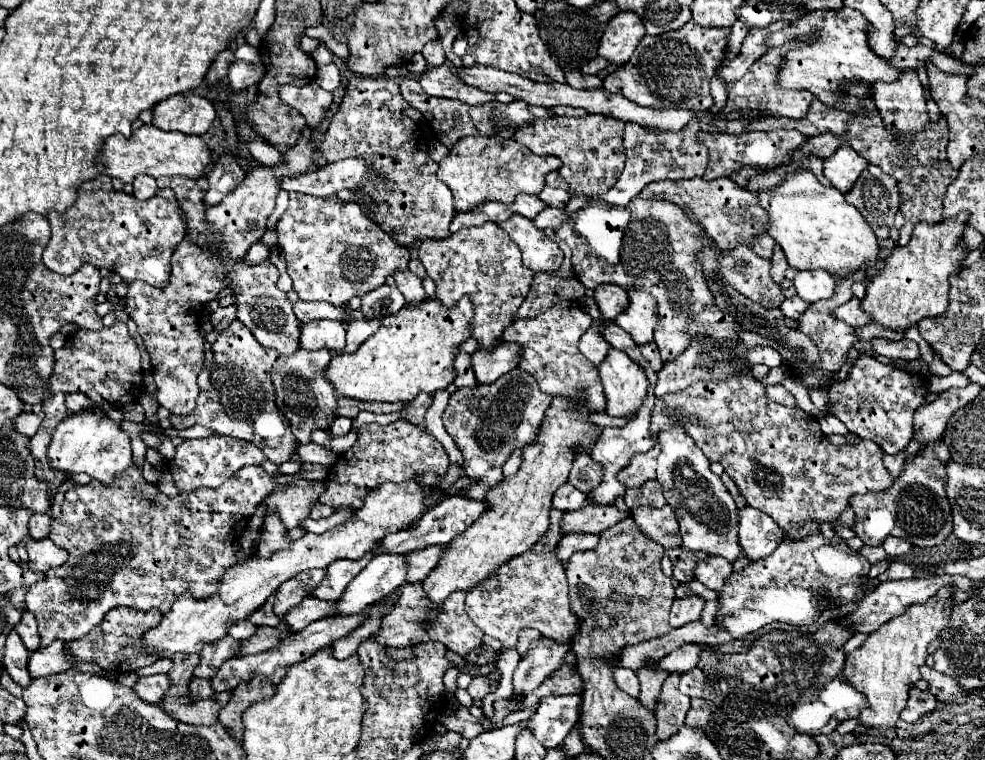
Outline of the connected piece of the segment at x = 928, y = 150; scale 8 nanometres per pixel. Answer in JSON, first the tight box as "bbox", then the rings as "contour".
{"bbox":[747,98,957,246],"contour":[[[865,98],[859,102],[865,108],[865,114],[855,114],[855,112],[847,112],[847,110],[837,110],[833,106],[827,106],[819,100],[813,100],[809,106],[809,112],[805,118],[793,120],[793,118],[783,118],[783,116],[773,116],[773,118],[755,118],[747,124],[747,132],[753,130],[781,130],[781,128],[789,128],[789,130],[797,130],[801,132],[805,138],[811,136],[819,136],[819,134],[833,134],[837,138],[843,138],[849,142],[849,146],[861,154],[869,164],[879,166],[883,172],[891,174],[897,182],[899,182],[899,190],[903,196],[903,206],[901,212],[905,216],[905,224],[901,228],[901,236],[897,240],[899,246],[905,246],[911,238],[911,230],[915,224],[925,222],[925,224],[937,224],[941,220],[941,212],[943,212],[943,198],[947,192],[947,186],[957,178],[957,170],[951,168],[951,164],[947,162],[947,122],[945,116],[939,118],[939,122],[929,122],[925,126],[923,132],[919,134],[903,134],[903,136],[895,136],[881,120],[881,114],[875,108],[875,102],[871,98]]]}

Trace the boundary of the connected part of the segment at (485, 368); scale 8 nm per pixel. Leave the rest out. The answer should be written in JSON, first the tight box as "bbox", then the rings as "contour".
{"bbox":[471,342,521,384],"contour":[[[499,342],[491,350],[477,348],[471,354],[473,370],[479,384],[489,384],[499,376],[503,376],[505,372],[517,368],[519,358],[521,358],[521,346],[515,342]]]}

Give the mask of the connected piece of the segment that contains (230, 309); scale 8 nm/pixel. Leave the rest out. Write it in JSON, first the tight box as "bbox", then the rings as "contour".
{"bbox":[211,304,237,332],"contour":[[[233,304],[233,306],[227,306],[227,308],[217,308],[217,310],[211,314],[211,324],[213,324],[213,328],[215,328],[217,332],[221,332],[221,330],[227,328],[227,324],[229,324],[235,316],[237,316],[235,304]]]}

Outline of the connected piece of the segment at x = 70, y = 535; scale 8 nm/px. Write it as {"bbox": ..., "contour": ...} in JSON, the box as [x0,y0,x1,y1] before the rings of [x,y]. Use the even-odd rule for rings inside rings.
{"bbox":[25,464,275,648],"contour":[[[131,464],[125,472],[119,472],[115,476],[115,480],[111,484],[103,484],[103,482],[97,482],[97,480],[91,480],[87,486],[77,486],[77,488],[71,488],[67,494],[65,494],[65,500],[61,504],[61,516],[53,520],[51,524],[51,534],[49,538],[53,542],[57,542],[61,548],[67,548],[69,552],[69,558],[63,566],[55,568],[55,570],[49,570],[45,574],[45,580],[41,580],[41,584],[33,584],[33,588],[27,590],[27,596],[25,596],[25,606],[29,612],[35,614],[37,622],[39,622],[39,636],[41,636],[41,648],[49,646],[53,640],[63,640],[63,642],[69,642],[69,640],[79,640],[81,636],[85,636],[91,628],[95,628],[97,624],[101,624],[103,616],[115,608],[115,606],[129,606],[129,608],[135,608],[135,610],[151,610],[151,608],[159,608],[161,612],[169,612],[171,604],[177,600],[177,596],[181,596],[183,592],[193,592],[193,596],[209,596],[209,592],[215,592],[217,590],[217,580],[221,576],[221,572],[225,572],[225,568],[229,568],[229,564],[235,564],[237,556],[235,556],[235,550],[233,550],[233,544],[237,542],[237,538],[241,536],[245,524],[249,522],[249,518],[253,516],[255,512],[255,506],[269,494],[273,492],[275,488],[275,478],[271,474],[267,474],[261,466],[245,466],[241,468],[239,472],[235,472],[225,484],[221,484],[219,488],[199,488],[197,492],[189,492],[189,494],[177,494],[175,498],[169,498],[165,494],[161,494],[157,490],[157,486],[149,484],[143,480],[141,476],[141,470]]]}

